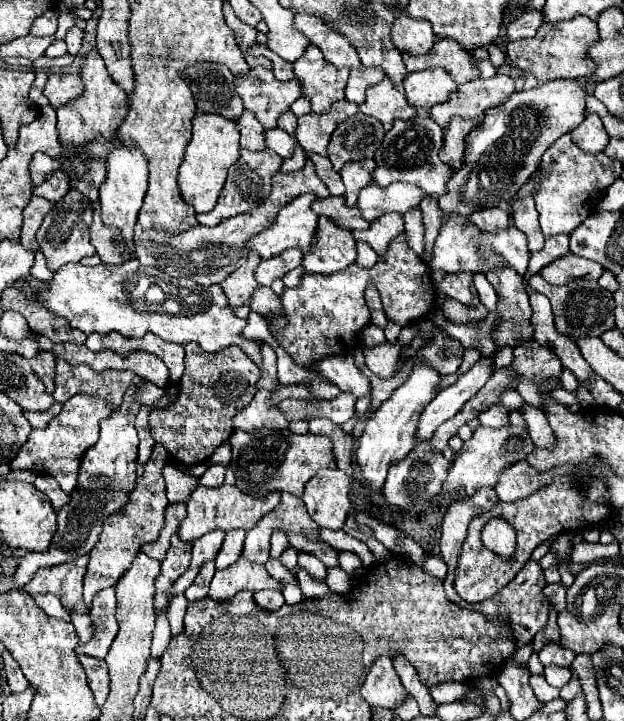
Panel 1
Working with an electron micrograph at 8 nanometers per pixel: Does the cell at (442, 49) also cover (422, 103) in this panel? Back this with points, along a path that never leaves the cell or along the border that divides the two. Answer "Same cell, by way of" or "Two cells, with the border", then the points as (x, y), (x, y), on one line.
Two cells, with the border (408, 73), (418, 72), (421, 70), (431, 68), (444, 68), (453, 77), (455, 84), (458, 85)

